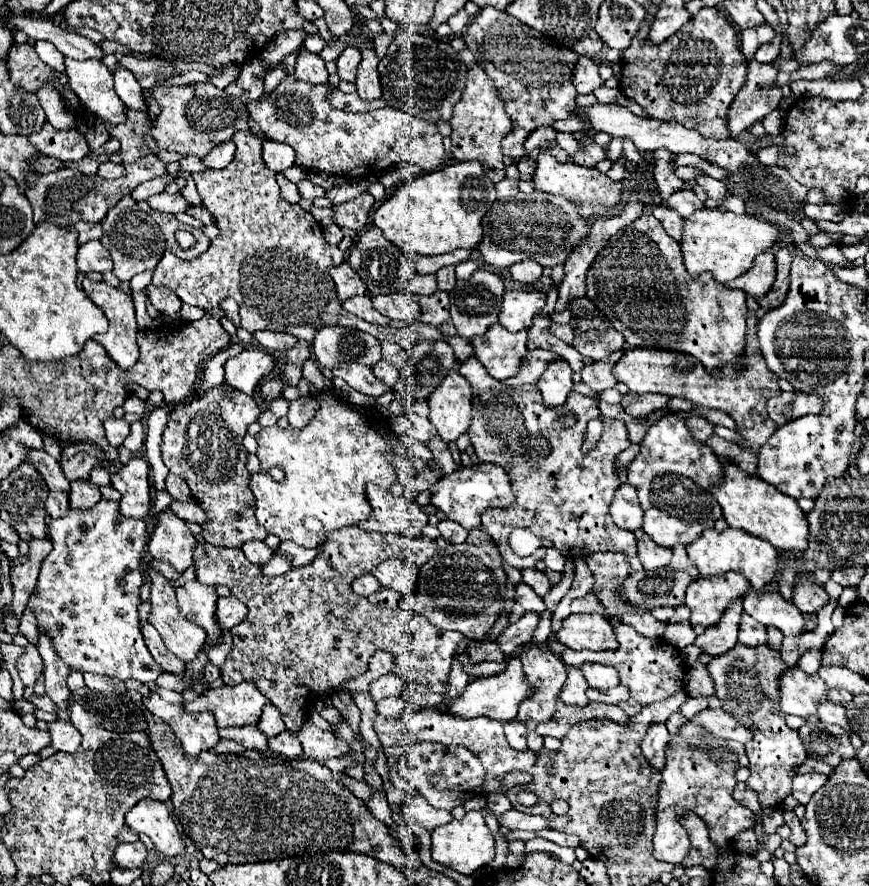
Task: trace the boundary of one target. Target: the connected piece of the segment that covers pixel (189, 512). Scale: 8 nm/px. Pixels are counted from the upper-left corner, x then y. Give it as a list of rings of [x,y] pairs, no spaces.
[[[173,500],[169,510],[173,510],[173,514],[179,514],[181,520],[191,520],[191,522],[197,522],[197,524],[205,524],[207,522],[207,516],[199,508],[197,502],[179,502],[179,500]]]

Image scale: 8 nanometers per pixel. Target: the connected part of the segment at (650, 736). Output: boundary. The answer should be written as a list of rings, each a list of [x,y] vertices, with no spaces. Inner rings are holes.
[[[651,724],[643,742],[641,742],[641,752],[645,760],[653,766],[653,770],[661,770],[665,766],[665,746],[669,742],[669,732],[665,724]]]

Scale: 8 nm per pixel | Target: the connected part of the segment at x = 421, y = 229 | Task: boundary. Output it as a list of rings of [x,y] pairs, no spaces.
[[[455,162],[447,164],[437,172],[423,174],[419,178],[413,178],[411,182],[403,184],[393,192],[391,198],[387,198],[375,212],[373,212],[373,224],[383,232],[383,236],[399,246],[401,250],[417,252],[423,256],[435,256],[453,252],[457,248],[473,250],[479,246],[483,238],[483,226],[481,220],[489,206],[495,202],[495,184],[483,174],[483,168],[479,162]]]

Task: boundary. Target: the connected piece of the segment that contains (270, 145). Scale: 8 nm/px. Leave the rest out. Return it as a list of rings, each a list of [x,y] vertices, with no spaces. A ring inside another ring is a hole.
[[[265,140],[263,142],[263,162],[269,170],[283,172],[289,166],[293,166],[293,162],[295,162],[293,148],[287,146],[287,144],[281,144],[281,142]]]

